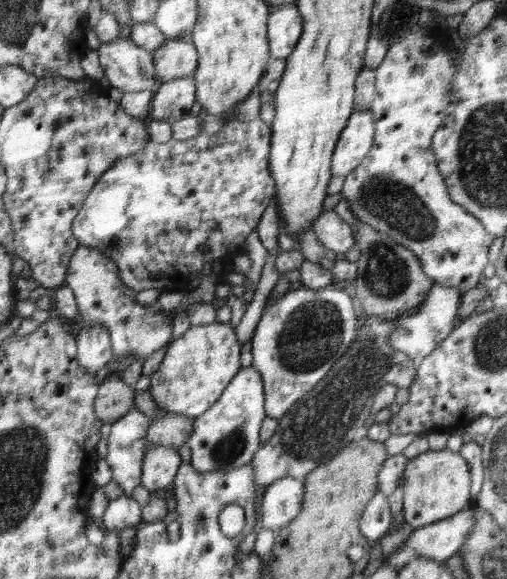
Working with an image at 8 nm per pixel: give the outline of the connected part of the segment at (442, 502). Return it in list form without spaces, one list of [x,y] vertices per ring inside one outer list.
[[[450,449],[428,450],[408,459],[401,478],[403,483],[403,513],[413,529],[441,521],[470,504],[470,465],[459,452]]]

